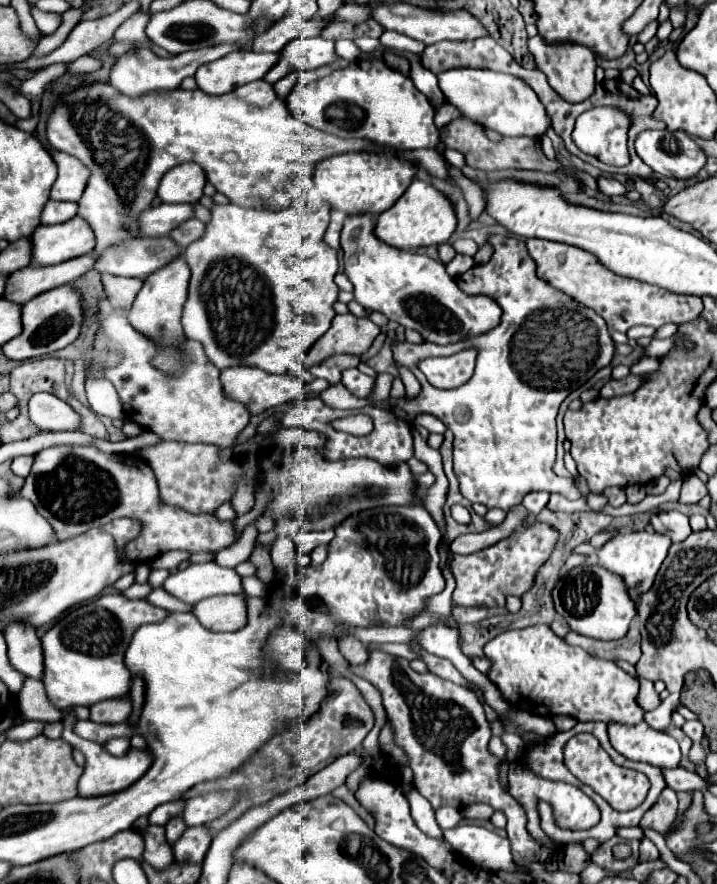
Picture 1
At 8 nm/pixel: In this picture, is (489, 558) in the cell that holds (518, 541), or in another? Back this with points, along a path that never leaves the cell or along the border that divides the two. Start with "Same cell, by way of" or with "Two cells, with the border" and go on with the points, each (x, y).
Same cell, by way of (492, 554)

